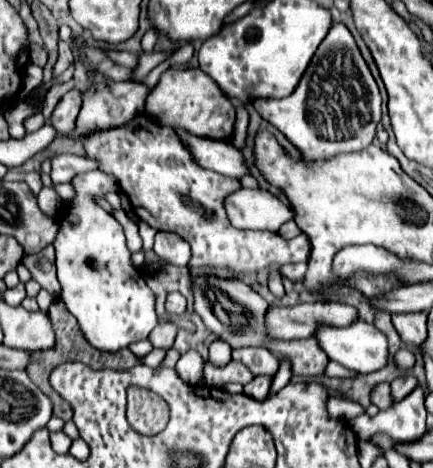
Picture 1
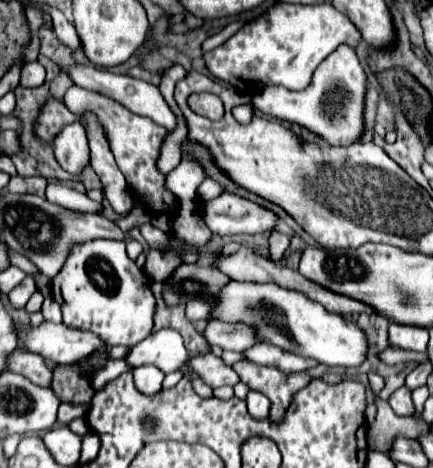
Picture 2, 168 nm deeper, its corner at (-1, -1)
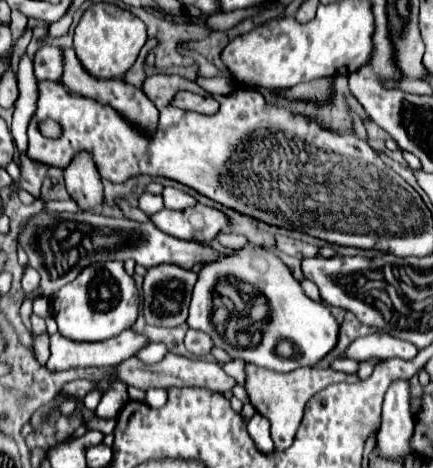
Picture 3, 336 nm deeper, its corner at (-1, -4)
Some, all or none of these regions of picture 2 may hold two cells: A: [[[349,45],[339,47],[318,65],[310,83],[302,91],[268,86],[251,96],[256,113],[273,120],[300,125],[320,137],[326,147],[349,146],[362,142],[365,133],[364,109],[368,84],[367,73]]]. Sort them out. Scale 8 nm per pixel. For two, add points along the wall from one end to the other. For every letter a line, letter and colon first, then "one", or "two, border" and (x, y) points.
A: one

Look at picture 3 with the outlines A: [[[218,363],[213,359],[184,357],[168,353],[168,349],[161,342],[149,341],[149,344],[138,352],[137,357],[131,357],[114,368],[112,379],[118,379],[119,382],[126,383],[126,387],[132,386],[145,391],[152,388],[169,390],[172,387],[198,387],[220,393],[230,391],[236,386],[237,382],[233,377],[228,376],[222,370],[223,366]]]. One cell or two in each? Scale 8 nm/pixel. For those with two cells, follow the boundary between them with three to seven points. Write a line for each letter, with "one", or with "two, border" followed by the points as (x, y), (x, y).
A: two, border (167, 352), (165, 356), (155, 363), (146, 363), (136, 357)

